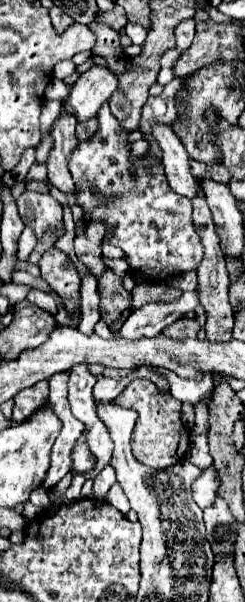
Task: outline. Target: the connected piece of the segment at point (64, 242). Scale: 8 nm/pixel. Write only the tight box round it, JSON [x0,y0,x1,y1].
[55,206,88,276]

